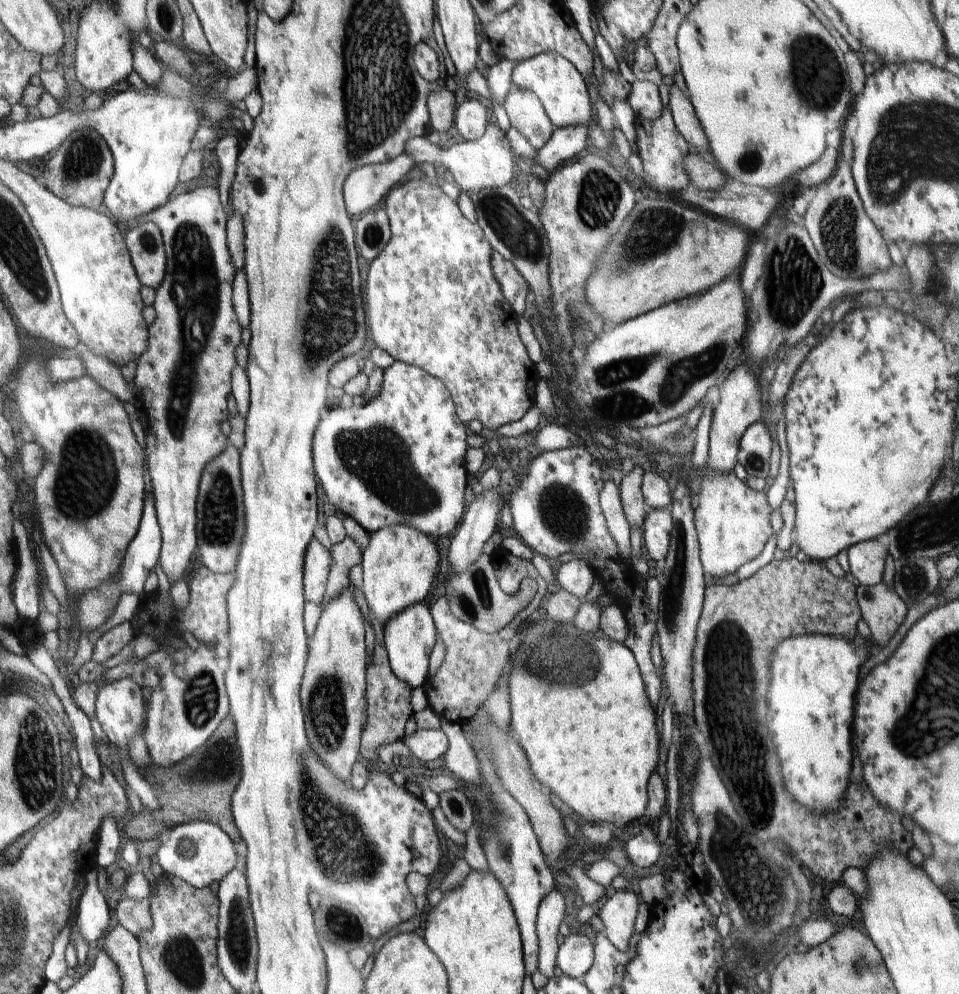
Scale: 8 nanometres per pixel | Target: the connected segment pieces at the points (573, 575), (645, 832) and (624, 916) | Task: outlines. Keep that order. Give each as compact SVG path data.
M580 558L560 564L558 571L555 572L555 578L562 589L581 600L584 600L596 580L593 568Z
M642 821L641 833L636 836L631 836L630 839L625 842L623 848L628 855L628 858L634 868L638 866L640 868L648 868L658 862L660 856L664 856L661 847L658 846L657 835L652 833L650 824Z
M630 889L616 890L612 896L607 896L604 904L600 907L599 915L606 928L605 935L610 939L610 942L621 951L628 948L628 940L632 938L634 933L634 922L636 914L638 914L638 896Z

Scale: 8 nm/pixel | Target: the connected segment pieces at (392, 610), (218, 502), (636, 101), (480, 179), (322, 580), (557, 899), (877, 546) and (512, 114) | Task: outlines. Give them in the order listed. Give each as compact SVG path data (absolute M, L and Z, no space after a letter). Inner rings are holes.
M408 524L388 525L370 533L361 560L362 594L382 625L411 604L424 602L432 588L438 560L438 548L432 538Z
M229 442L224 452L204 467L199 482L196 503L198 554L202 564L215 573L235 572L245 535L245 506L240 467L239 450Z
M636 81L628 87L627 103L636 116L648 120L660 118L663 111L660 93L655 84L648 81Z
M488 123L484 136L475 141L465 141L455 144L447 150L442 150L441 145L435 145L426 137L416 137L408 139L405 144L405 152L415 160L415 164L420 162L430 162L434 164L442 163L447 170L452 173L455 185L467 193L480 192L482 189L495 189L510 184L514 178L514 158L512 147L508 142L506 133L497 125Z
M312 537L305 550L303 566L303 593L307 601L318 605L322 602L331 567L330 560L331 552L316 537Z
M559 885L541 898L535 920L539 938L538 970L548 978L554 977L557 965L558 928L568 919L565 914L564 891Z
M877 539L847 548L849 573L856 584L871 587L886 580L883 576L888 549Z
M512 84L504 99L503 107L511 126L518 130L536 150L540 150L550 140L554 126L541 100L538 100L530 89Z

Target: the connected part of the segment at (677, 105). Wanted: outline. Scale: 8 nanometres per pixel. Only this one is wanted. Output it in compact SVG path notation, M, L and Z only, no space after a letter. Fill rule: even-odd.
M676 84L671 86L668 102L678 132L684 136L686 142L692 148L696 148L692 152L710 151L707 136L695 113L691 100L682 93L682 90Z

